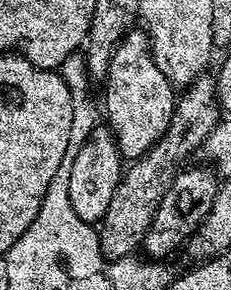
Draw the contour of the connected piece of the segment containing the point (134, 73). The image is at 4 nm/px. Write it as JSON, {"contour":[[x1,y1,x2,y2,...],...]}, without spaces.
{"contour":[[134,30,123,37,121,44,113,52,109,75,103,87,103,116,104,119,105,116,109,119,107,127,116,140,122,157,132,162,140,156,146,156,151,146,155,146,159,138,163,138,171,122,175,88,167,78,163,78,163,70,155,66,153,52,149,48,149,37,144,31]]}

